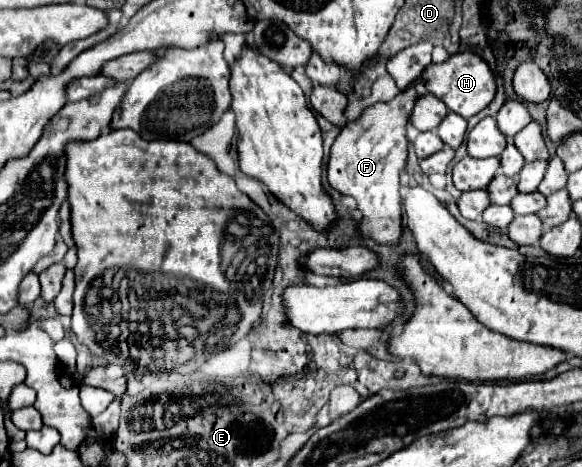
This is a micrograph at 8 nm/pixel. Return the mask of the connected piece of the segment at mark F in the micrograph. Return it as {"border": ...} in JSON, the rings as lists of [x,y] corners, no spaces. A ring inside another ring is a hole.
{"border":[[[409,85],[393,101],[367,107],[357,123],[343,127],[331,147],[327,181],[335,191],[357,199],[357,209],[363,213],[359,231],[379,243],[397,243],[401,237],[401,173],[409,155],[407,123],[417,99],[415,85]]]}

